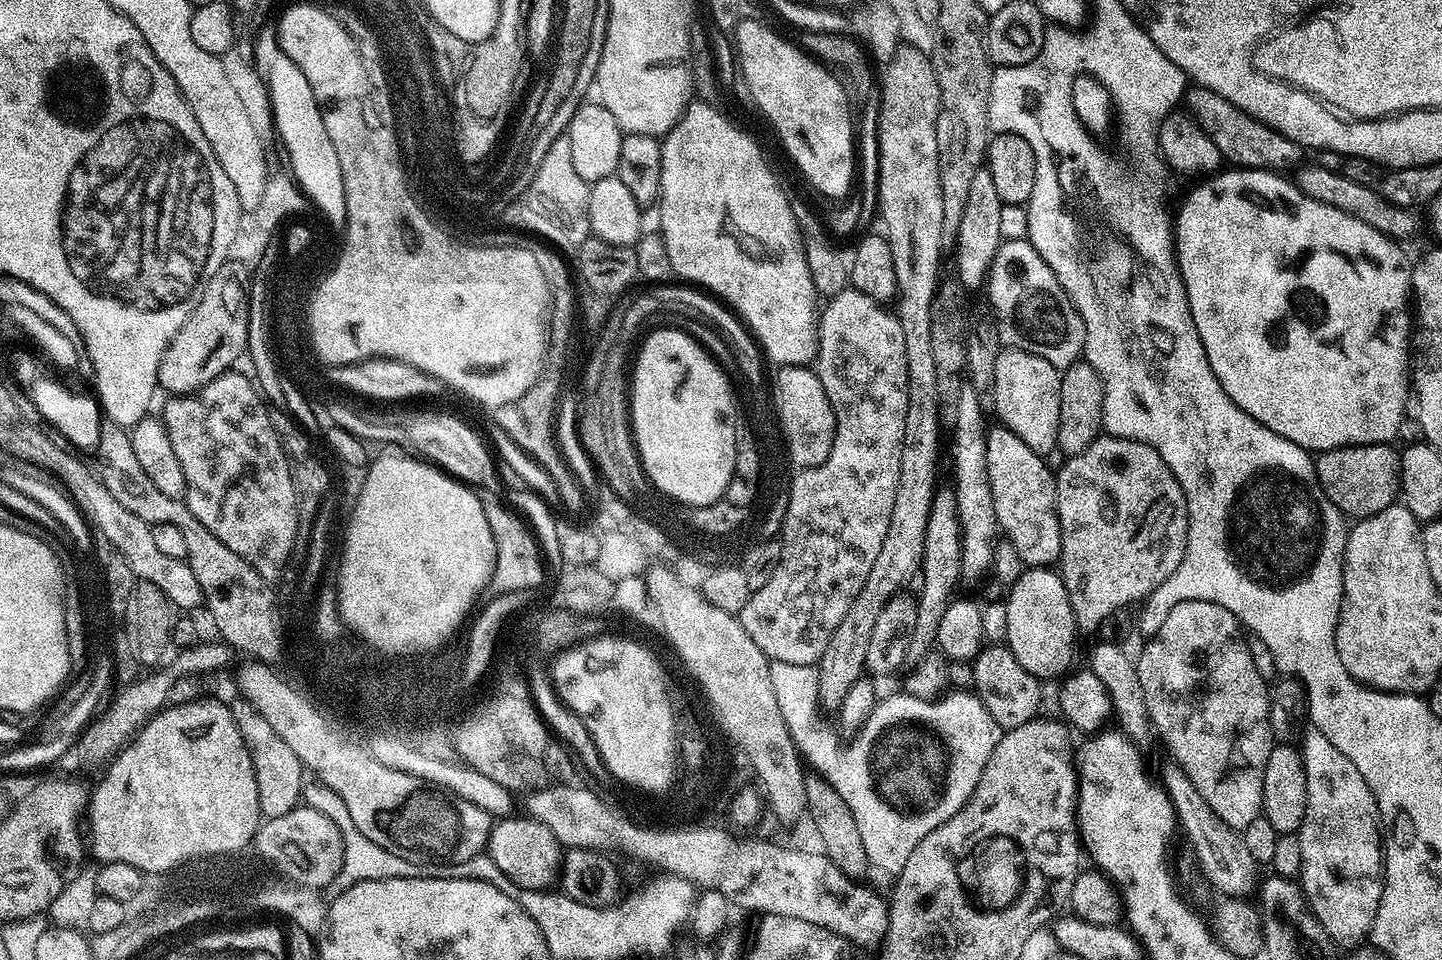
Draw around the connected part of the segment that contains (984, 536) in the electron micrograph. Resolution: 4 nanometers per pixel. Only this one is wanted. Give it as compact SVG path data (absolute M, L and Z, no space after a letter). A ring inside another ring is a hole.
M964 383L960 394L959 413L955 426L950 431L952 437L953 464L952 489L958 508L960 541L962 542L962 566L960 579L966 585L978 581L986 572L991 571L994 551L998 542L999 524L994 511L994 498L990 489L989 471L986 467L986 438L988 437L986 413L978 402L977 392L971 383Z

